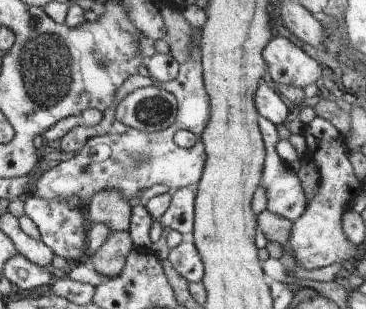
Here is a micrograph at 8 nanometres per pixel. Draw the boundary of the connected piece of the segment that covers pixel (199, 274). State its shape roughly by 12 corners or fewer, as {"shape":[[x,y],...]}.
{"shape":[[192,240],[173,247],[167,257],[188,282],[203,281],[204,262]]}

